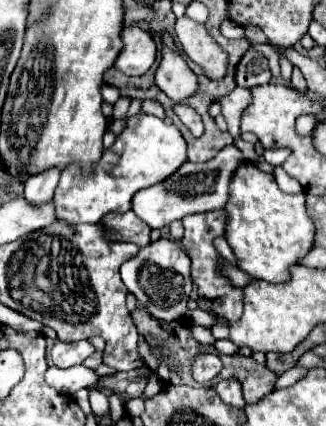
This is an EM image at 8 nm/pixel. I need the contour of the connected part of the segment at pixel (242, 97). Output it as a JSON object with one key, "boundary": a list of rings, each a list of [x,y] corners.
{"boundary":[[[235,88],[231,94],[219,98],[221,104],[221,112],[229,124],[229,134],[233,136],[233,140],[241,134],[239,132],[239,124],[241,124],[241,116],[243,110],[251,104],[251,90],[247,88]]]}

